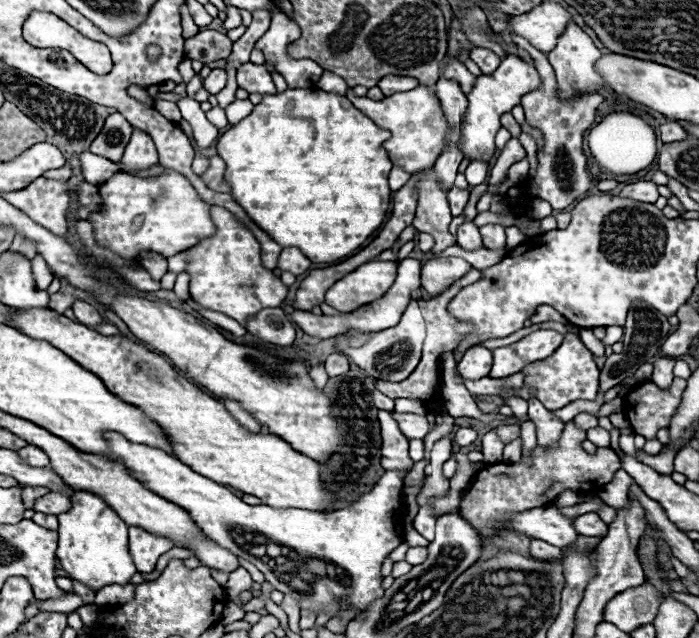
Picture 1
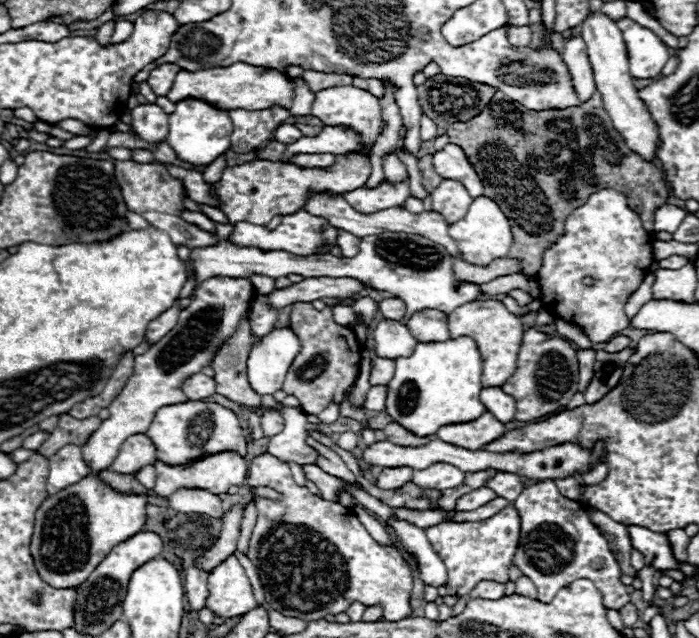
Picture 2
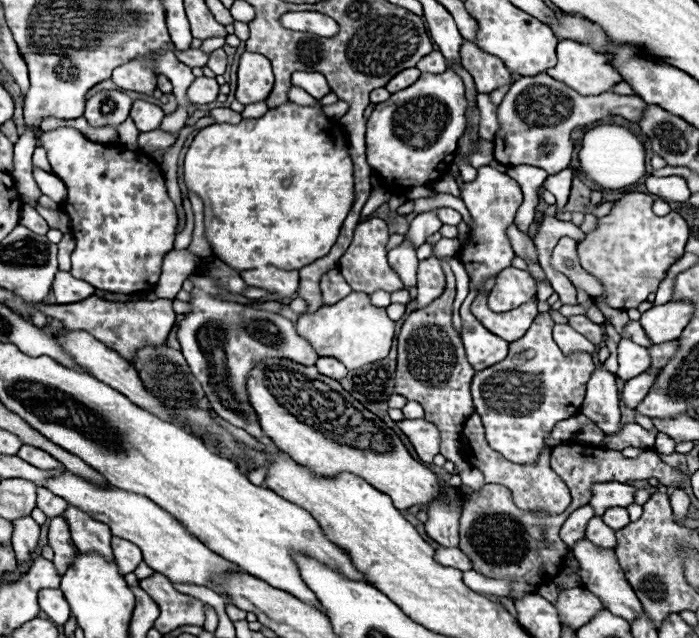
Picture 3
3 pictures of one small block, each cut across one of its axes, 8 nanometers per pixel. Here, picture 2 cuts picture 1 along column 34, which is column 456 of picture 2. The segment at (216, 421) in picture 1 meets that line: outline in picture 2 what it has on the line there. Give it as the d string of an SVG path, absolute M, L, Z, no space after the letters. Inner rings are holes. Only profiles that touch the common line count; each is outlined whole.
M498 300L468 302L456 308L452 314L448 314L448 330L450 338L470 336L476 342L482 356L482 388L502 386L514 374L524 328L520 318L510 314L502 302Z

